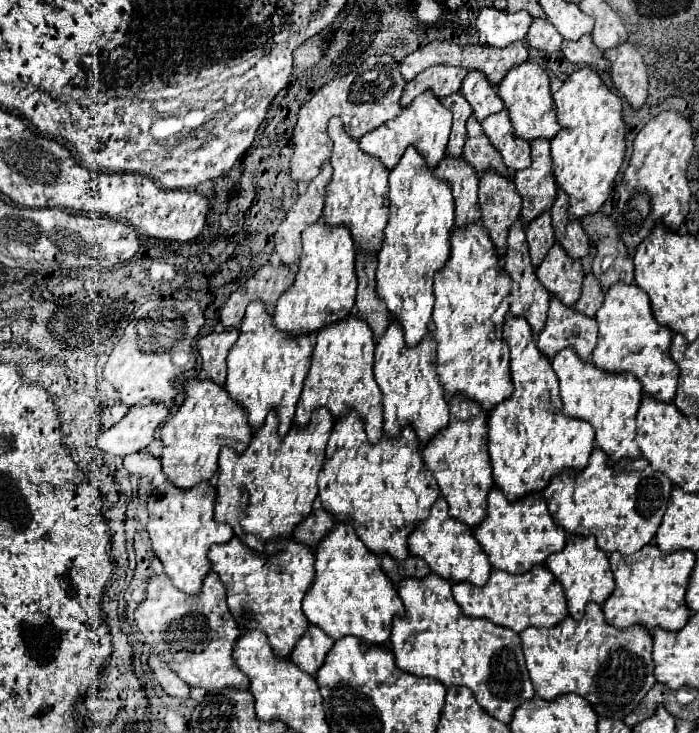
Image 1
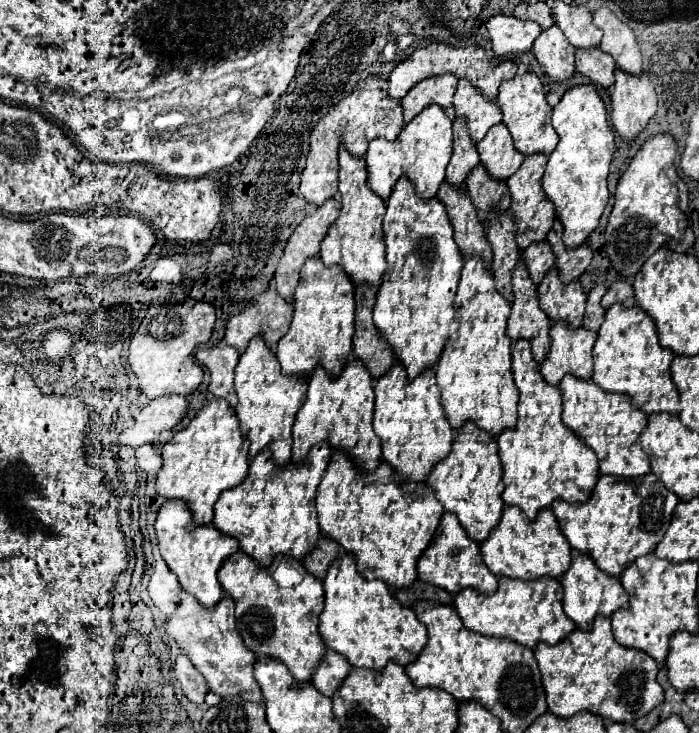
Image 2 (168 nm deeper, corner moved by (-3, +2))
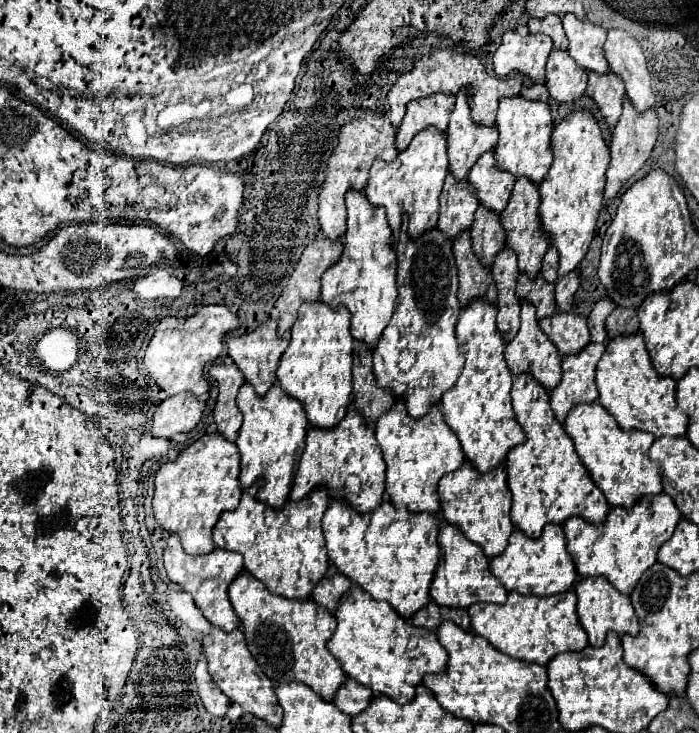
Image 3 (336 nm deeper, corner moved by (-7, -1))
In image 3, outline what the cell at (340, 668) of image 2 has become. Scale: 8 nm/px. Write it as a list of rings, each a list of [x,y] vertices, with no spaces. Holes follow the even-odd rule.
[[[346,679],[344,687],[336,693],[334,705],[336,705],[342,713],[354,717],[354,715],[362,713],[362,711],[368,707],[368,703],[372,701],[372,697],[374,697],[374,691],[370,691],[368,687],[356,683],[354,679]]]

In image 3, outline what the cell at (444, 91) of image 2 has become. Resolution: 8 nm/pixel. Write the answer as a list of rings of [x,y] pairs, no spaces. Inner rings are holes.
[[[432,95],[428,99],[408,103],[404,121],[396,133],[396,149],[404,151],[412,137],[426,127],[436,127],[440,133],[446,133],[448,119],[454,109],[454,99],[456,97],[452,95]]]

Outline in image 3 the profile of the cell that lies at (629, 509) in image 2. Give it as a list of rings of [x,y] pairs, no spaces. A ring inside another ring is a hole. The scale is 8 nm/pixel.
[[[666,493],[640,499],[634,507],[612,507],[606,523],[590,525],[580,517],[572,517],[564,523],[566,547],[574,559],[578,577],[600,575],[606,577],[622,595],[630,595],[646,569],[656,563],[658,549],[672,537],[680,511]]]

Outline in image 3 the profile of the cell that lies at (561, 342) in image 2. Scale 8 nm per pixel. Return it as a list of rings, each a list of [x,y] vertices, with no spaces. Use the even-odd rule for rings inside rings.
[[[590,343],[584,351],[580,351],[580,355],[570,355],[562,361],[562,381],[550,393],[550,403],[558,423],[564,425],[572,407],[580,403],[594,403],[598,399],[594,373],[604,351],[606,343]]]

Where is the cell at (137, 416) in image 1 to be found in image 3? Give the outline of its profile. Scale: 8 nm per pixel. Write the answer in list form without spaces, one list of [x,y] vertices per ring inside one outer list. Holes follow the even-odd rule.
[[[178,393],[168,399],[164,399],[154,417],[152,417],[152,429],[150,433],[154,437],[170,439],[176,433],[188,433],[192,431],[206,409],[206,401],[200,401],[194,393]]]

